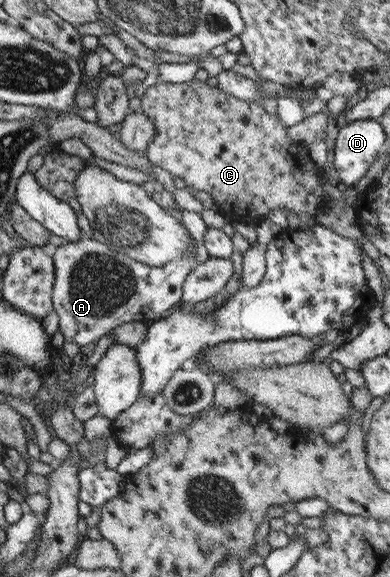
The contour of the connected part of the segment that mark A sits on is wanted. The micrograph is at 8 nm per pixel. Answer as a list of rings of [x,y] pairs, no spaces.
[[[85,237],[76,242],[68,242],[58,246],[51,258],[54,266],[54,283],[51,290],[52,310],[58,317],[57,330],[63,340],[72,340],[80,348],[95,343],[105,336],[109,330],[128,322],[157,320],[165,316],[181,302],[181,288],[186,276],[196,263],[190,256],[182,256],[164,266],[143,266],[132,260],[125,253],[110,250],[96,238]]]

